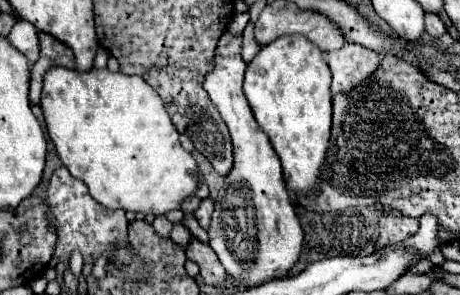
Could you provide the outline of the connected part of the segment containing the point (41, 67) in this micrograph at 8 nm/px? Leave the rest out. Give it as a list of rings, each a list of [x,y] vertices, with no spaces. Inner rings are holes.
[[[40,33],[38,37],[40,37],[40,59],[32,67],[32,85],[30,85],[30,103],[32,105],[40,105],[42,79],[48,69],[52,69],[54,65],[74,69],[74,55],[64,43],[58,43],[48,33]]]

